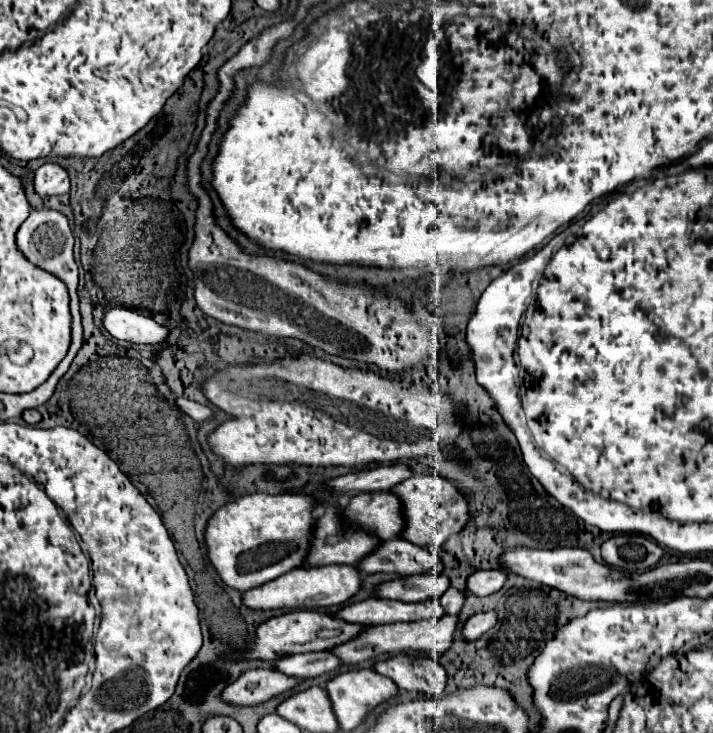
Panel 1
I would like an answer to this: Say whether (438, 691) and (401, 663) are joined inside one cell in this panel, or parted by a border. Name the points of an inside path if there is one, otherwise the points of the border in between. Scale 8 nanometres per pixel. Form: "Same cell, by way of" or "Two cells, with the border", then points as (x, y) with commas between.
Same cell, by way of (430, 689), (417, 682)

